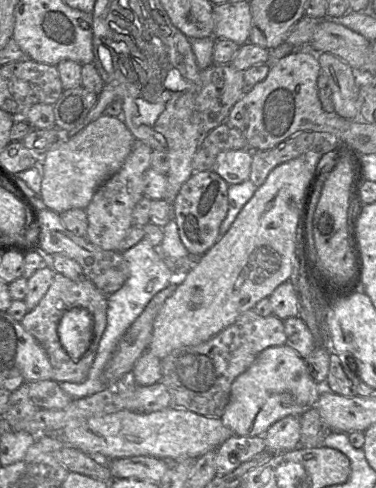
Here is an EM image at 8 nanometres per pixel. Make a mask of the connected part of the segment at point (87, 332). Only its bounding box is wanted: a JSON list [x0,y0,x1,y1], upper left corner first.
[57,308,93,360]

